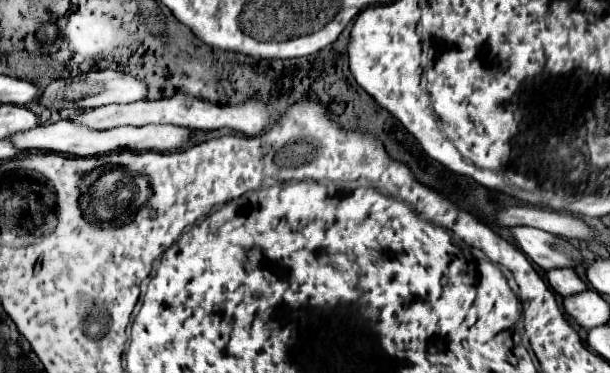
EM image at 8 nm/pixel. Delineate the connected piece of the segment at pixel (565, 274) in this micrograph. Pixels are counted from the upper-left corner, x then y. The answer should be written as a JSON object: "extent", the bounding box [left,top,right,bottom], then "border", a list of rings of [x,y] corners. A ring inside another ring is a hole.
{"extent":[545,269,587,297],"border":[[[547,269],[545,277],[553,291],[557,291],[561,297],[565,295],[575,295],[579,291],[585,291],[587,285],[575,275],[573,269]]]}

